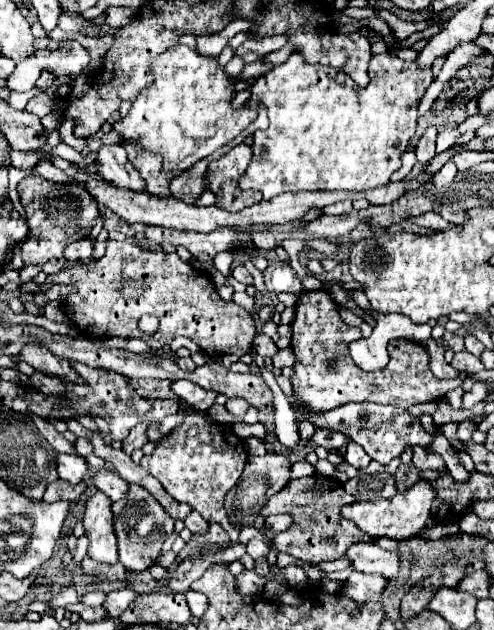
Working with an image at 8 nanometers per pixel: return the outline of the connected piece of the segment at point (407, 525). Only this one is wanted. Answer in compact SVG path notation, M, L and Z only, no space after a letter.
M420 479L416 485L410 489L396 493L392 499L378 499L378 501L368 501L368 503L352 503L344 505L342 517L354 521L364 533L370 537L390 537L390 539L412 539L420 535L426 529L426 521L430 519L432 511L432 501L436 499L436 491L428 479Z

